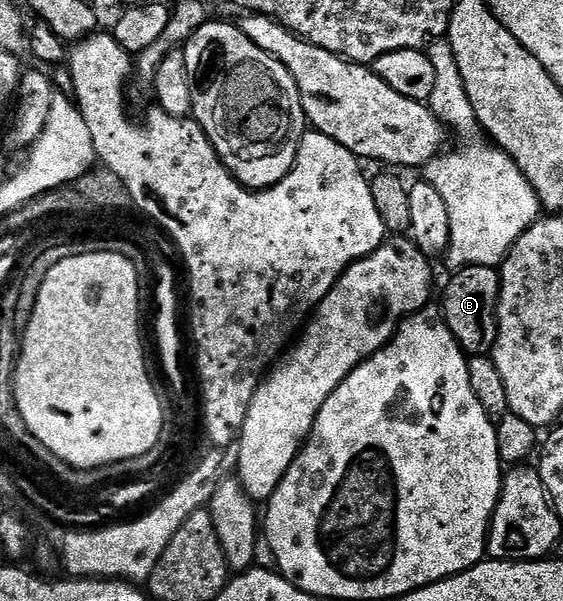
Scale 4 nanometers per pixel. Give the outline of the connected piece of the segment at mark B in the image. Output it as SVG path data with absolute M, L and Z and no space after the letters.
M470 266L461 268L444 292L442 315L468 356L486 356L496 341L496 306L500 303L500 274L496 268Z

